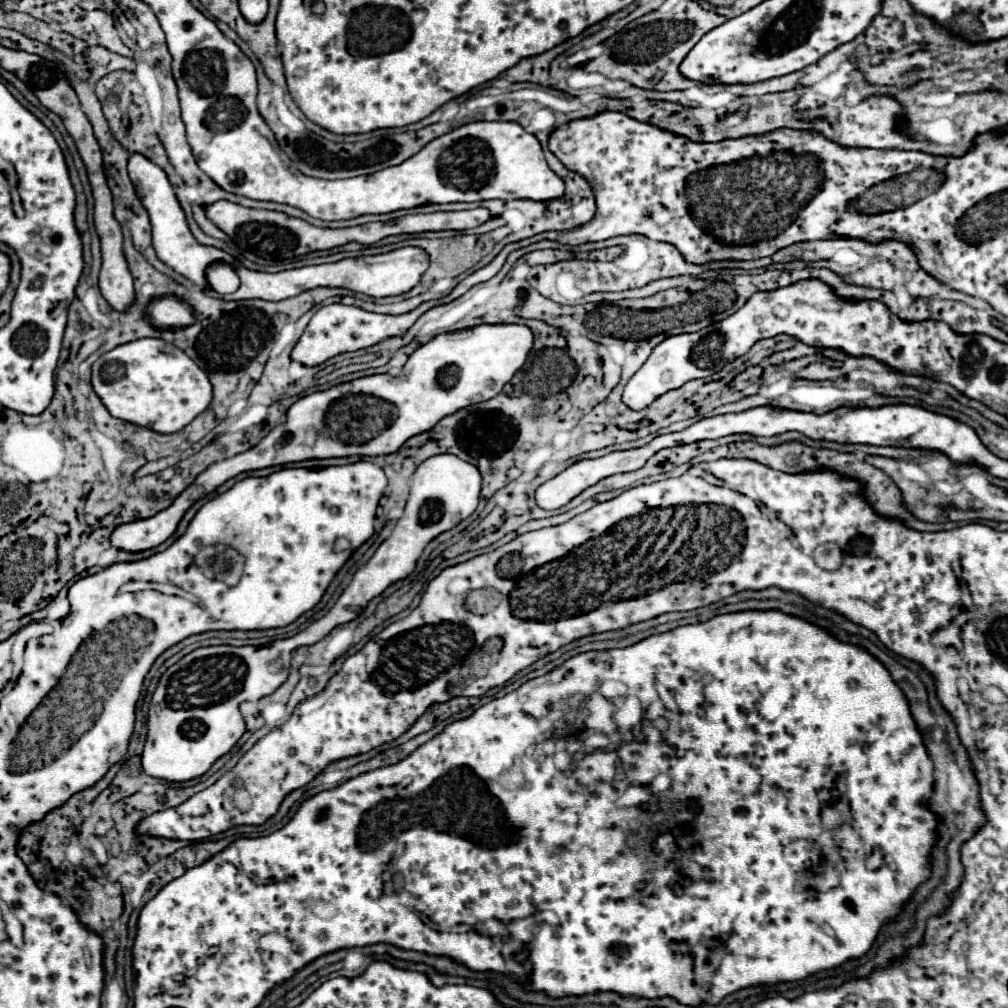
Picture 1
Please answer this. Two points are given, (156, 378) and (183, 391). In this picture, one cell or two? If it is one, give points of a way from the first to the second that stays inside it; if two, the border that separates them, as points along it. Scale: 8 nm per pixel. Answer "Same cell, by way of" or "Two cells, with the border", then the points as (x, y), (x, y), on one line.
Same cell, by way of (178, 389)

